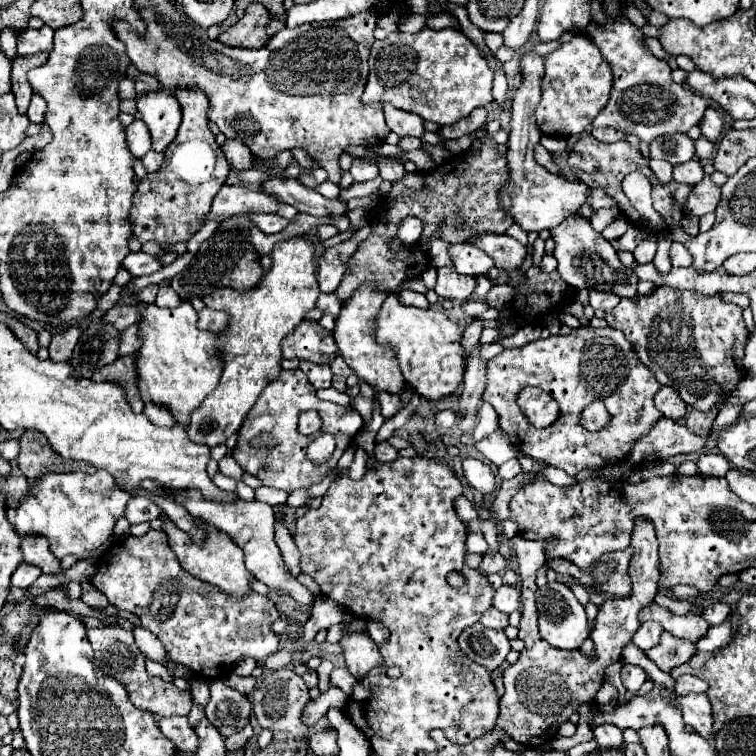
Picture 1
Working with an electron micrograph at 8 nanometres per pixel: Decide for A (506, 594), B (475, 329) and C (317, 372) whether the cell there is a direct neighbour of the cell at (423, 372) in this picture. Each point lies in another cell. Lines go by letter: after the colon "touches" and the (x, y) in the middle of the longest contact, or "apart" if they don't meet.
A: apart
B: touches (461, 342)
C: apart

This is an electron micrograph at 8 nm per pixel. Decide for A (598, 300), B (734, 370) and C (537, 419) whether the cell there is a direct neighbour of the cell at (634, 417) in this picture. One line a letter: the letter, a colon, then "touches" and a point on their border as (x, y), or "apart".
A: apart
B: touches (642, 361)
C: touches (526, 417)

